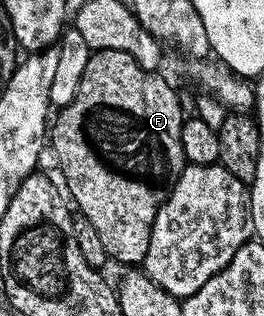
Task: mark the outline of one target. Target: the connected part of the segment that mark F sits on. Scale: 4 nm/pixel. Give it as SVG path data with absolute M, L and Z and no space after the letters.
M98 49L92 52L90 59L86 63L86 71L82 71L82 83L78 87L78 95L73 101L63 106L60 113L55 114L50 125L50 153L56 156L56 161L60 164L60 173L64 176L63 188L68 188L67 196L72 196L71 204L78 210L79 216L87 219L93 225L94 231L98 231L98 239L102 239L102 247L106 247L109 258L113 262L121 261L124 267L139 266L146 259L146 247L150 247L150 231L154 227L154 219L162 207L162 203L170 195L174 183L182 175L185 167L184 152L182 151L182 127L186 120L186 112L180 106L180 97L172 90L172 85L164 77L159 77L159 72L143 69L140 64L126 51L114 51L113 49Z

